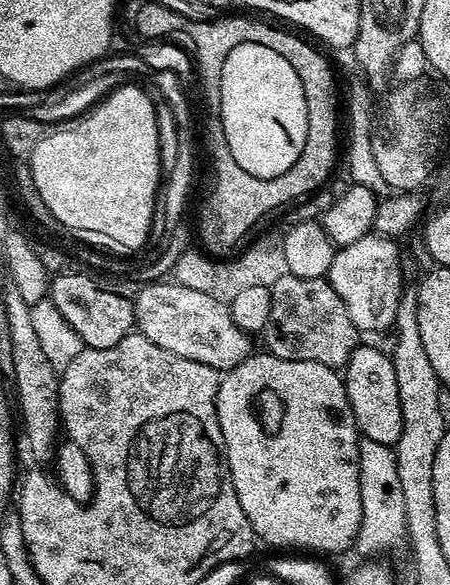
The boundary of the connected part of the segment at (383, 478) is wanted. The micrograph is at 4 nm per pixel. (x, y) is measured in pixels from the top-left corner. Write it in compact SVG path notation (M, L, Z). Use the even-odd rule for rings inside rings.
M361 440L359 446L359 490L363 498L363 518L361 529L355 541L356 551L361 551L365 558L373 558L376 552L385 552L406 539L405 511L403 510L403 489L399 483L399 470L395 466L395 454L390 445L374 440Z

